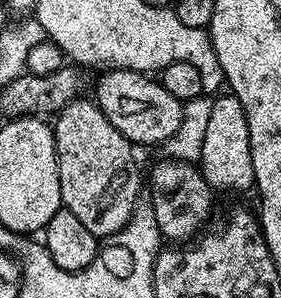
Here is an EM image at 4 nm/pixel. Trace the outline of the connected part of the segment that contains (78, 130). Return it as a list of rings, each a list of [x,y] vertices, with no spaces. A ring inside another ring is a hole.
[[[79,98],[73,100],[68,106],[64,106],[62,112],[53,117],[54,145],[56,146],[56,166],[60,178],[60,194],[62,195],[62,207],[68,209],[93,236],[109,238],[120,231],[129,222],[134,209],[140,204],[138,195],[144,192],[144,176],[138,173],[138,164],[134,161],[135,145],[104,118],[97,103],[93,99]]]

